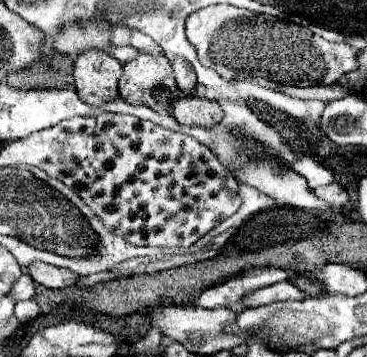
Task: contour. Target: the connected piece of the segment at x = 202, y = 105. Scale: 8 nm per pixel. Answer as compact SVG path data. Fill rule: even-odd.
M181 96L173 104L173 116L179 124L213 128L223 120L223 110L217 102L199 96Z

